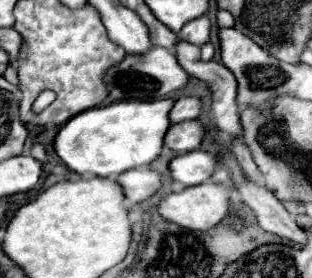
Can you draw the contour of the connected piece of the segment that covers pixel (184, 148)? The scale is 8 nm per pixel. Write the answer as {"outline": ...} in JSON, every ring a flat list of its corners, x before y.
{"outline":[[187,120,173,124,165,136,165,146,175,150,177,154,185,154,197,150,203,142,205,126,199,120]]}

